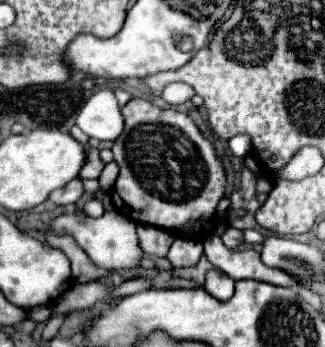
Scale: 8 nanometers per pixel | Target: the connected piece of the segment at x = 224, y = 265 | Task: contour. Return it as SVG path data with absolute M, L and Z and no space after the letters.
M215 234L208 235L203 240L204 254L206 258L222 272L226 272L230 278L234 280L244 280L244 278L250 278L250 280L260 280L260 282L268 282L268 284L274 284L274 286L288 286L288 288L298 288L300 286L300 280L296 280L296 276L288 276L288 272L280 272L280 268L268 268L262 260L260 260L260 254L254 250L254 248L248 248L248 250L228 250L224 246L220 236Z

